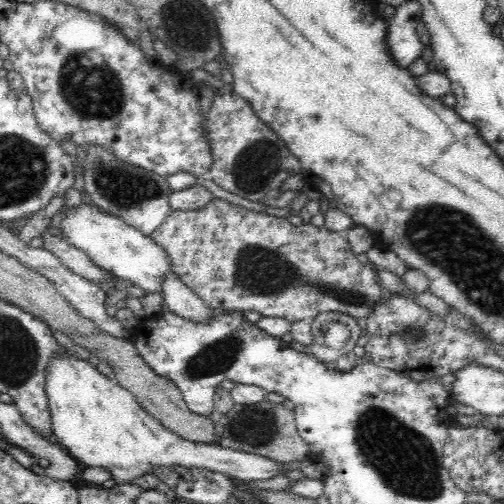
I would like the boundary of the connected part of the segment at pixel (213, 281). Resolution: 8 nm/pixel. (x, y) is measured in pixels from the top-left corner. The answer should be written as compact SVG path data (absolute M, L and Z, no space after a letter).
M213 197L200 210L172 211L167 216L167 219L151 234L151 237L156 241L156 244L159 244L167 252L171 271L176 273L180 280L190 287L210 309L244 312L246 310L254 310L254 312L259 312L261 316L278 316L278 318L285 318L291 323L304 319L313 319L320 312L345 312L357 320L358 318L368 318L372 314L372 310L376 308L376 304L380 304L382 300L388 300L388 291L380 287L376 269L371 264L366 265L366 263L358 261L358 257L352 253L348 239L341 233L328 230L325 225L316 227L308 223L295 226L288 221L287 217L276 217L267 213L246 210L242 206L235 206Z

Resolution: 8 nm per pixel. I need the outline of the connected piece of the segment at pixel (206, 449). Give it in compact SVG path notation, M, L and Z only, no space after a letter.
M68 352L47 362L45 393L52 418L53 441L84 468L106 468L116 483L130 485L131 481L143 475L152 475L152 466L206 468L220 472L230 480L245 483L270 480L287 472L284 466L260 454L248 454L214 444L192 443L176 436L146 413L130 391L76 354Z

